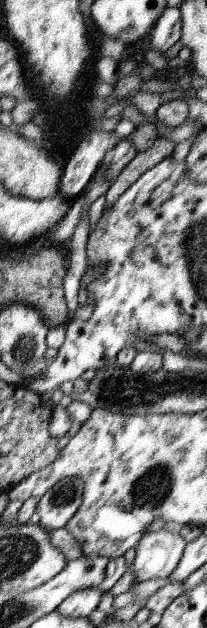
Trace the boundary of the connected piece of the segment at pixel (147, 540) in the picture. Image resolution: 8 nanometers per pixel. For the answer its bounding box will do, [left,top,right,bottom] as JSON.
[129,528,185,581]

